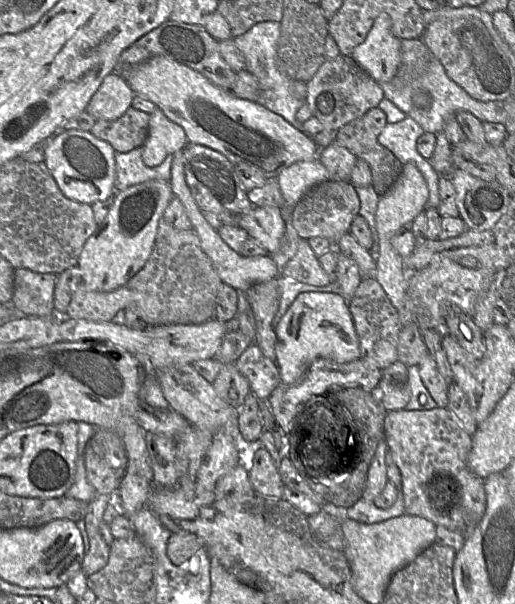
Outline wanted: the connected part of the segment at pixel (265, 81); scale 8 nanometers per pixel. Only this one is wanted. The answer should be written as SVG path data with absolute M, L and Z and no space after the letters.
M267 21L256 24L247 33L233 39L246 59L246 69L258 80L260 95L257 103L282 116L295 128L302 130L302 123L296 120L297 111L305 105L305 99L294 94L293 79L278 69L277 46L280 35L280 22Z

